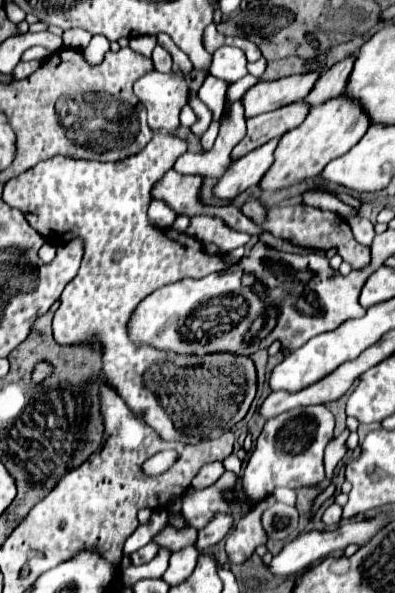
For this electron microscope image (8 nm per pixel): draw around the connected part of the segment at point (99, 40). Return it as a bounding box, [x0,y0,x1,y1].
[83,35,109,63]

